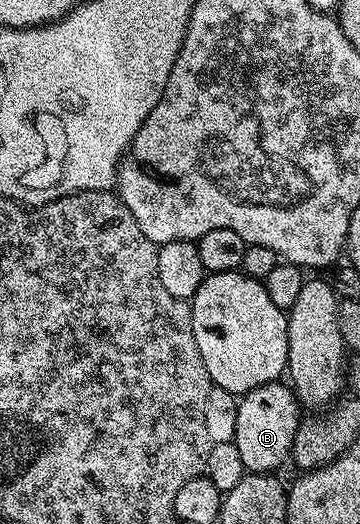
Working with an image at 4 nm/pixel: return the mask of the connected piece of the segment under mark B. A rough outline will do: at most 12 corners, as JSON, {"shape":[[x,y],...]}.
{"shape":[[287,383],[243,393],[234,442],[245,469],[291,457],[302,408]]}

